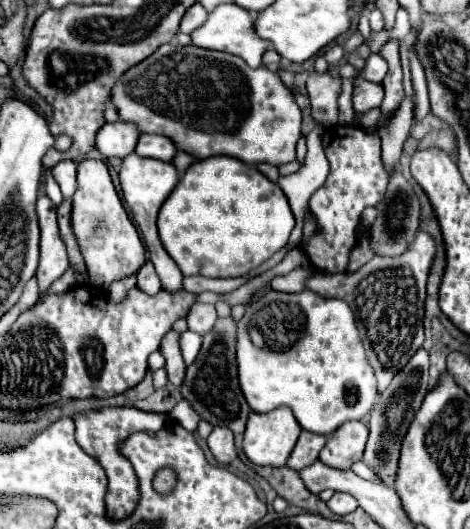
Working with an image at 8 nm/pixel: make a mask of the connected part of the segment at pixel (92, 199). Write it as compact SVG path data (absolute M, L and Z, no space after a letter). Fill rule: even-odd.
M84 159L78 163L78 189L72 197L72 231L78 239L80 253L86 261L90 285L106 291L112 281L136 275L146 263L146 251L132 225L122 201L112 185L108 167L104 161Z

